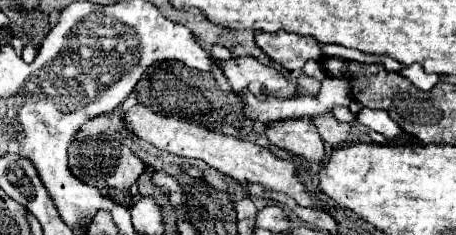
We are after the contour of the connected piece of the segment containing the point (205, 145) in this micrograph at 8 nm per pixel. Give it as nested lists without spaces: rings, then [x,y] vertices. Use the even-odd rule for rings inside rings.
[[[137,104],[137,106],[129,108],[123,114],[123,122],[125,122],[125,128],[131,130],[139,140],[153,144],[159,150],[167,150],[171,154],[185,156],[185,158],[203,160],[203,162],[207,162],[207,166],[211,166],[211,168],[215,168],[215,170],[219,170],[219,172],[223,172],[223,174],[227,174],[227,176],[231,176],[239,182],[243,182],[243,180],[245,182],[257,182],[265,188],[271,188],[271,190],[277,190],[277,192],[291,196],[299,206],[311,206],[311,208],[315,206],[313,200],[311,200],[311,194],[307,194],[305,186],[299,182],[293,162],[275,158],[267,148],[261,148],[253,142],[237,140],[237,138],[227,136],[227,134],[207,130],[201,124],[191,124],[191,122],[185,122],[177,116],[155,114],[145,104]]]

